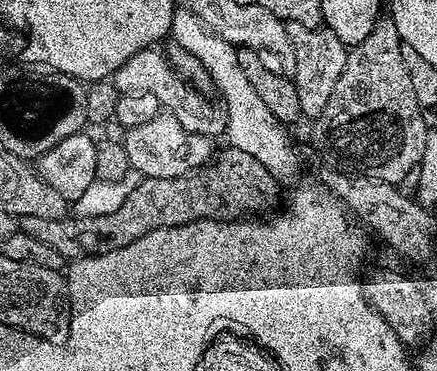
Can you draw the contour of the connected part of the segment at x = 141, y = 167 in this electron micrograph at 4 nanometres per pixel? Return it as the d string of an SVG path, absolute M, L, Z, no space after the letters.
M163 110L157 118L141 126L133 126L122 133L121 143L129 154L131 172L143 178L177 178L206 164L213 155L212 141L201 134L193 134L177 122L170 112Z

